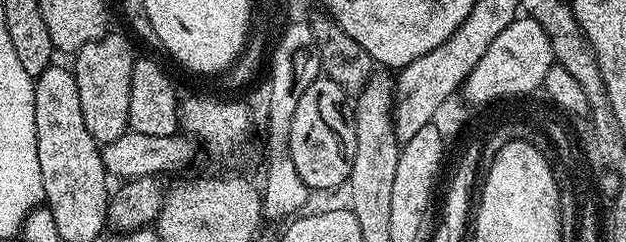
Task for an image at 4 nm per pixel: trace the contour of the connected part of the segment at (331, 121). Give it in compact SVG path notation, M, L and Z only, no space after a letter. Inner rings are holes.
M319 77L304 89L304 97L292 113L292 133L290 134L290 152L292 165L300 173L300 181L311 192L334 191L338 186L349 184L352 173L352 161L356 157L356 129L351 108L346 108L348 96L336 81Z

